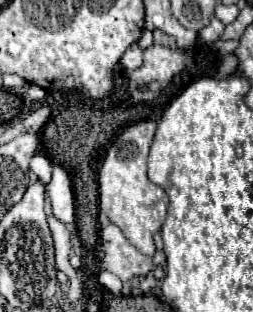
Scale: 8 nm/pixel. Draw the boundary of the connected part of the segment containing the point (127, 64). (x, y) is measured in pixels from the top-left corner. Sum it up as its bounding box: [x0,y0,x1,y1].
[121,43,143,71]

